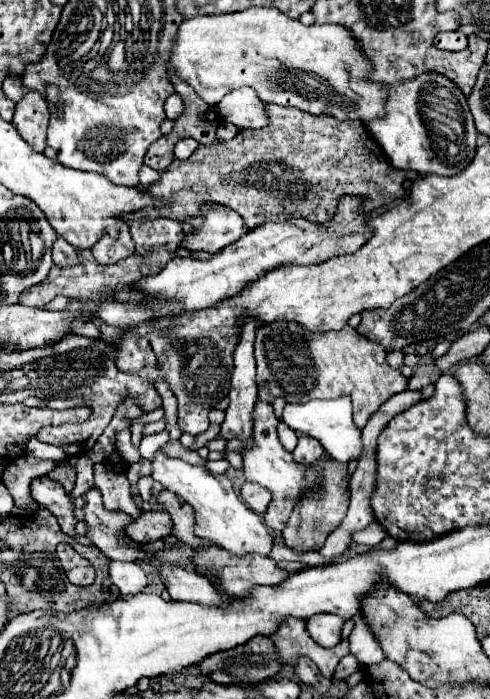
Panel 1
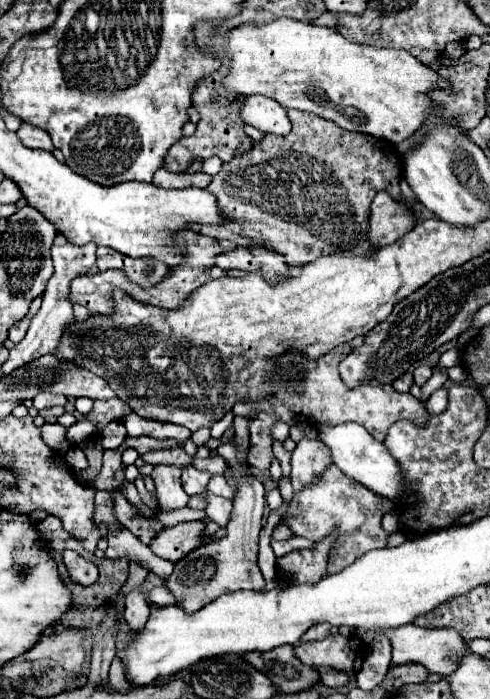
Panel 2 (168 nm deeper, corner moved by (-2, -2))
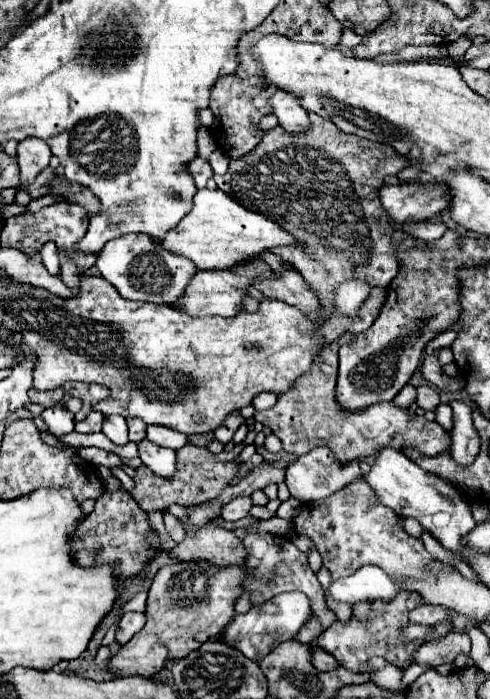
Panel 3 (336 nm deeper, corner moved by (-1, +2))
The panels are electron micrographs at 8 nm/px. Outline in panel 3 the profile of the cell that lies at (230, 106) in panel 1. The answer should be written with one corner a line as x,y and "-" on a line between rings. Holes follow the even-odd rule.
280,89
270,99
270,103
272,103
272,113
278,117
278,123
288,133
304,133
310,129
308,111
300,105
300,99
294,93

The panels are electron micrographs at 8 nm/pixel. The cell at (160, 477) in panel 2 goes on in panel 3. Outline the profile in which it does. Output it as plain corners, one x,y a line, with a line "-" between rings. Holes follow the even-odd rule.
142,439
138,443
138,451
140,451
140,459
144,461
144,465
148,465
154,473
158,473
162,477
174,475
176,451
160,447
160,445
152,443
150,439

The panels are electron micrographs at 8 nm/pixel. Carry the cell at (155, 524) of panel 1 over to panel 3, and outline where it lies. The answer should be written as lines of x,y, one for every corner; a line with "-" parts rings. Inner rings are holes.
214,523
200,527
196,535
188,535
182,543
170,551
170,557
178,561
210,561
218,569
244,565
246,549
234,531
226,531

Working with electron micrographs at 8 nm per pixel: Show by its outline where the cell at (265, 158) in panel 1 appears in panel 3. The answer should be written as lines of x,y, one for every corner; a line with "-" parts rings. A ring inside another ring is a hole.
312,113
310,121
312,121
312,129
306,133
294,135
294,133
284,131
280,125
274,127
272,131
264,133
262,141
258,143
258,147
252,153
248,153
242,159
230,161
228,173
214,175
214,181
234,201
248,207
250,211
270,217
274,223
278,223
282,229
286,229
288,233
292,233
298,241
302,241
306,245
306,247
298,245
292,249
282,247
282,249
274,249
274,253
284,257
286,261
290,261
298,269
298,273
302,273
306,283
318,293
320,303
326,305
328,309
332,309
334,299
336,299
336,289
338,289
338,285
342,285
342,281
364,279
370,287
388,287
390,281
398,275
396,255
390,245
394,231
406,231
408,235
412,235
416,239
434,241
448,227
442,223
434,223
434,221
422,221
422,223
418,221
412,225
394,223
388,217
388,213
384,211
378,191
382,187
384,177
398,175
408,165
408,161
404,157
400,157
398,153
394,153
394,149
390,149
390,145
372,143
358,135
342,133
340,129
336,129
336,125
330,119
324,119
324,117
318,117

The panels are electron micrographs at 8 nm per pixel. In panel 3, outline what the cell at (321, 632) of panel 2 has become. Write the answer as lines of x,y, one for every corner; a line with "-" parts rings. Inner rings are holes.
250,533
244,539
244,547
248,553
248,575
244,579
244,589
250,591
250,601
252,605
262,605
262,601
270,601
272,597
276,597
282,591
302,591
304,595
308,595
310,605
312,605
312,617
310,621
316,621
322,629
300,629
300,633
294,635
296,641
300,643
312,643
316,641
316,637
328,629
328,625
332,625
336,621
336,615
326,607
326,599
324,599
324,589
320,587
316,575
310,571
310,567
306,565
308,557
304,553
300,553
296,549
296,545
287,537
278,537
272,533

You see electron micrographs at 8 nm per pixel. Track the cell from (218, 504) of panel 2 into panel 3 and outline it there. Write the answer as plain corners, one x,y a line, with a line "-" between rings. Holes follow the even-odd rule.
236,497
222,509
222,519
224,521
240,521
250,513
252,499
250,497

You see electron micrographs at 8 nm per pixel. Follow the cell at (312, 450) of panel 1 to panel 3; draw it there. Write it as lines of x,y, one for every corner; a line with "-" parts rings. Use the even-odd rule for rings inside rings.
318,447
318,449
312,449
310,453
298,457
298,461
286,469
286,485
288,485
292,497
296,497
304,503
310,503
310,501
330,497
330,493
336,493
338,489
350,485
360,475
362,475
362,471
360,471
358,461
352,461
350,465
342,465
340,461
336,461
336,457
334,457
334,453
330,453
330,449

